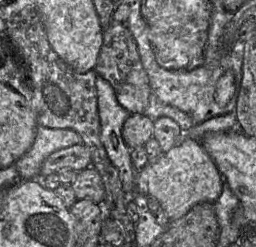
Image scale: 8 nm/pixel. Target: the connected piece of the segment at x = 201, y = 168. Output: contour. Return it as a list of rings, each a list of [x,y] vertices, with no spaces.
[[[185,137],[158,159],[138,170],[136,192],[155,197],[170,221],[183,217],[195,205],[215,203],[223,190],[223,178],[200,140]]]

